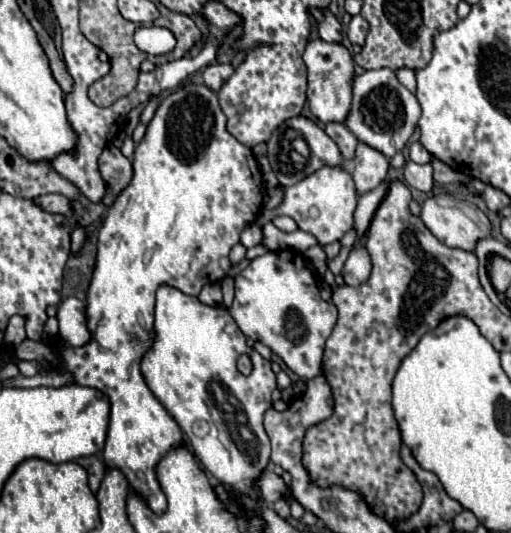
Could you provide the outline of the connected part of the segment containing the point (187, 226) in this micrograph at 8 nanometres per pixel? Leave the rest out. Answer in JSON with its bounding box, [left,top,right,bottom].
[59,82,265,514]

